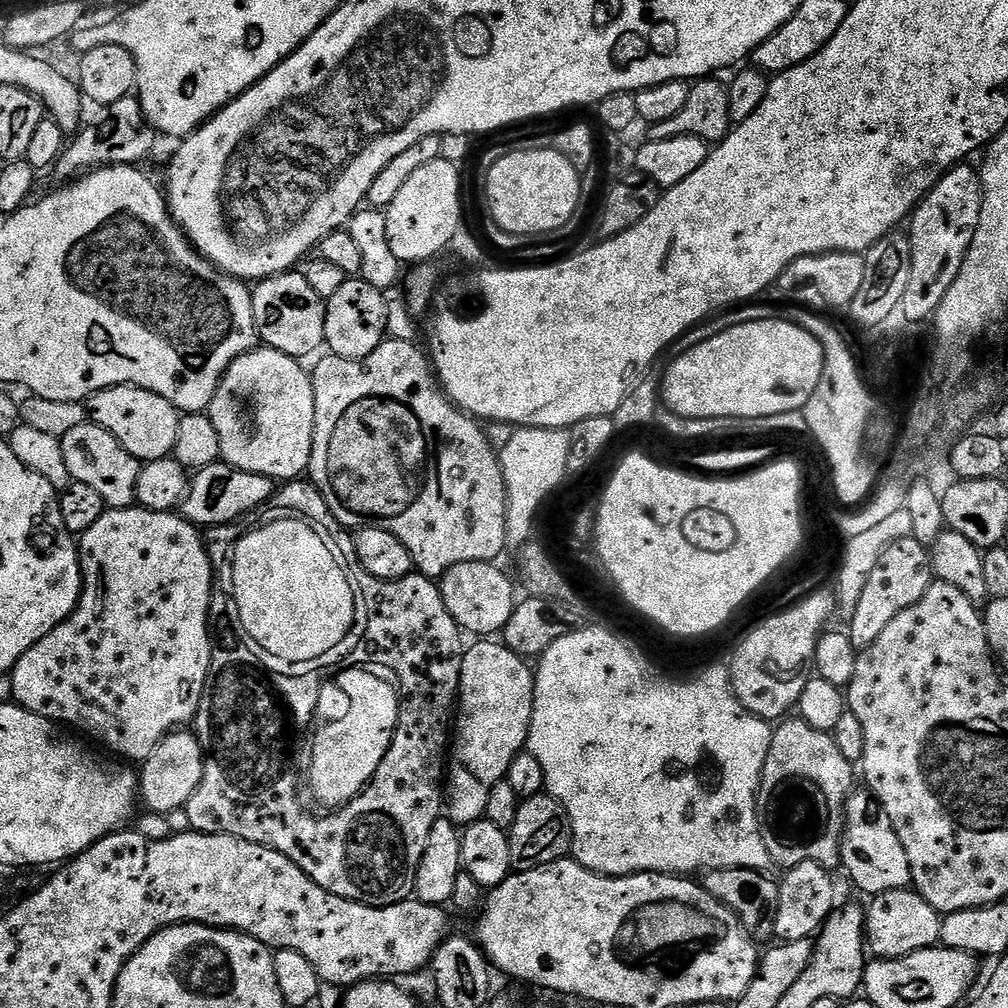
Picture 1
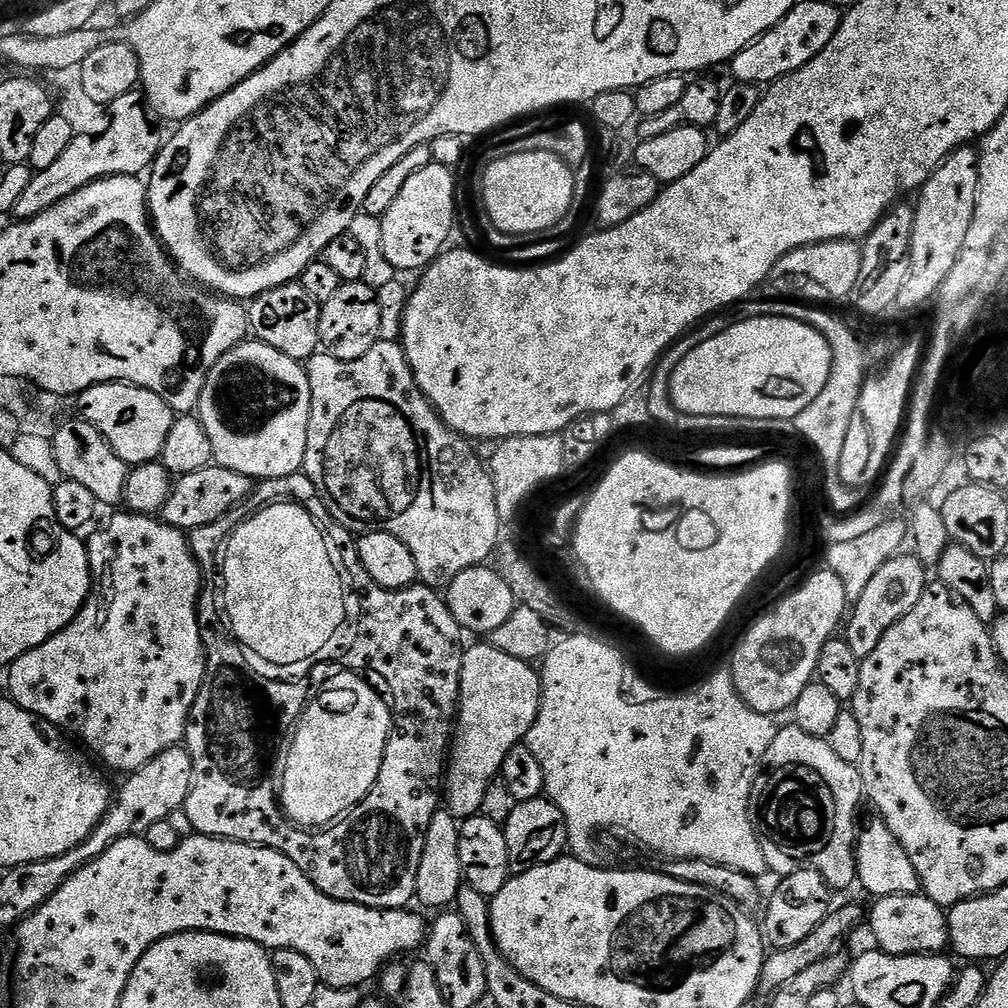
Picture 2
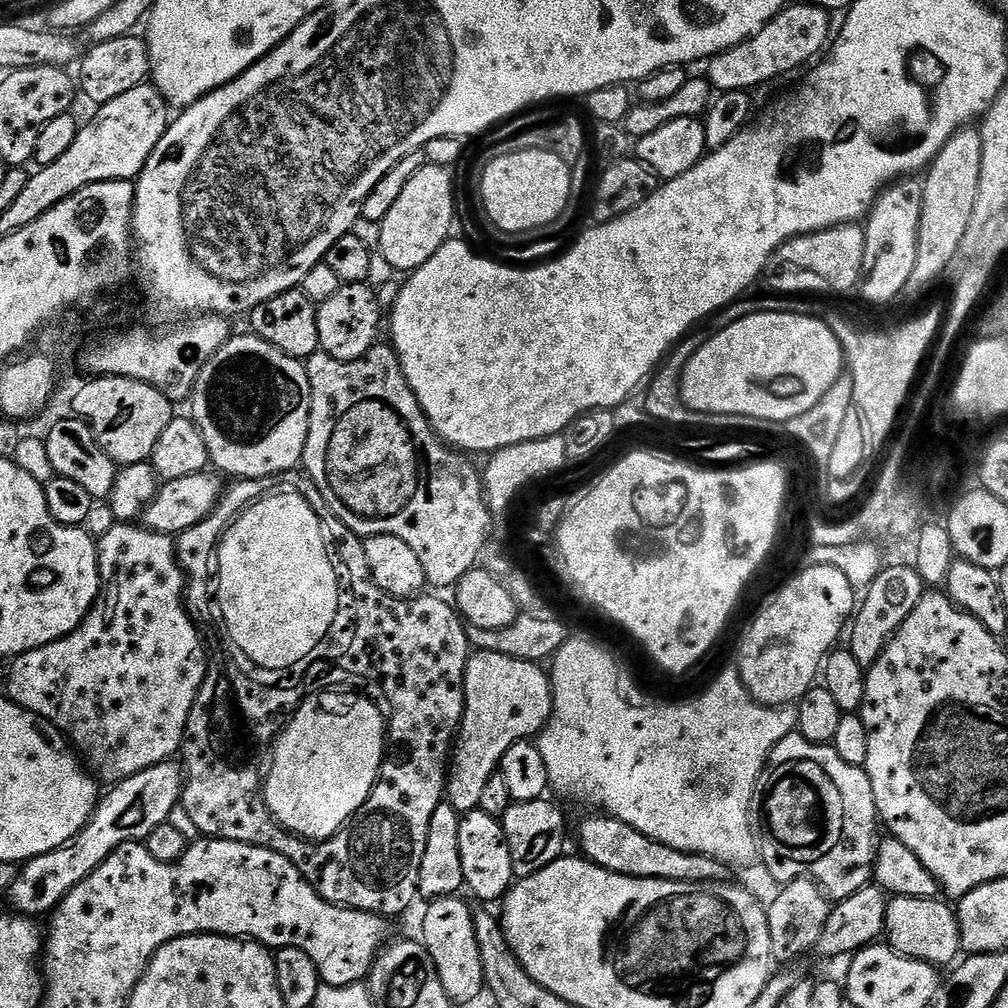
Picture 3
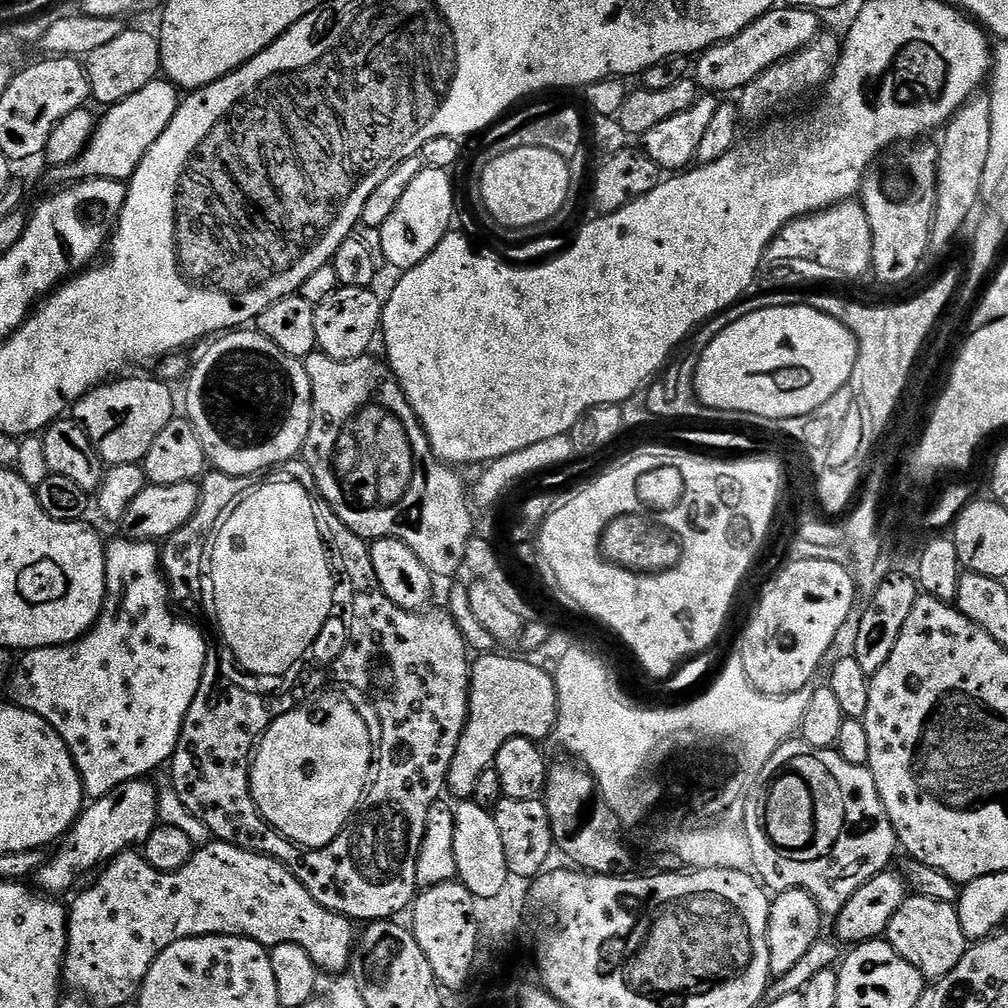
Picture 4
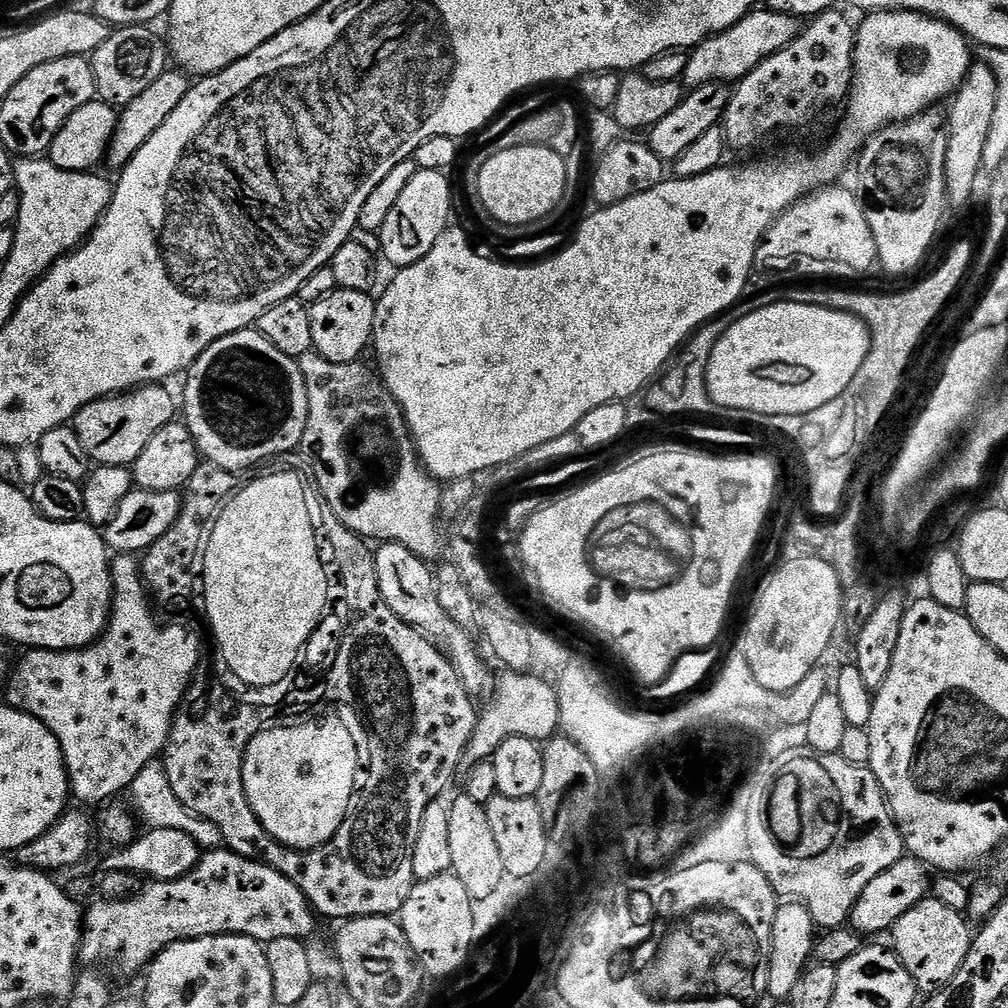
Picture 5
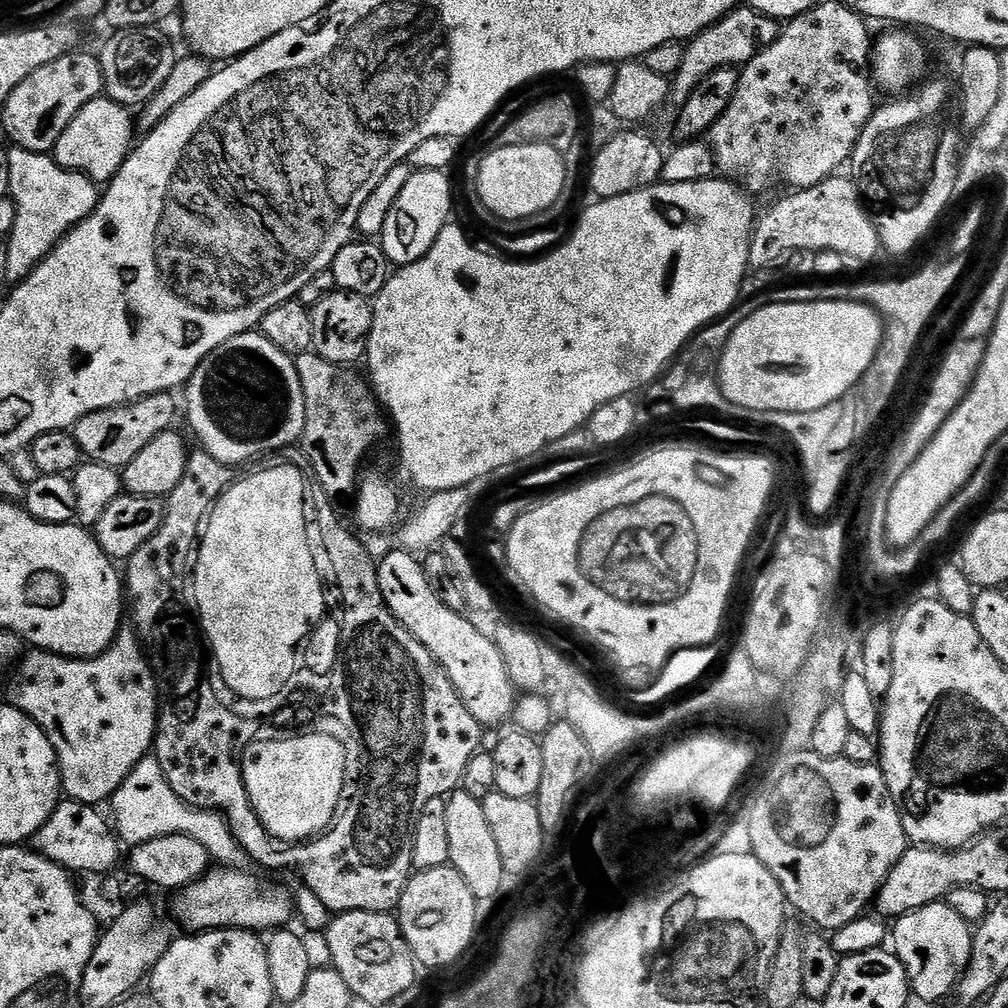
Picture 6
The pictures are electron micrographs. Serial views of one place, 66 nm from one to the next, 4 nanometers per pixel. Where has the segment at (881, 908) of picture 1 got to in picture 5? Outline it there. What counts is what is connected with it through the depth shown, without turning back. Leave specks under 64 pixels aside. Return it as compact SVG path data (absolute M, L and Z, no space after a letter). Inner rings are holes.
M926 898L918 902L896 925L890 929L891 947L902 962L902 966L910 974L921 993L931 994L941 988L958 974L962 962L966 962L966 954L972 948L973 929L968 929L969 921L958 910L950 910L941 900Z

